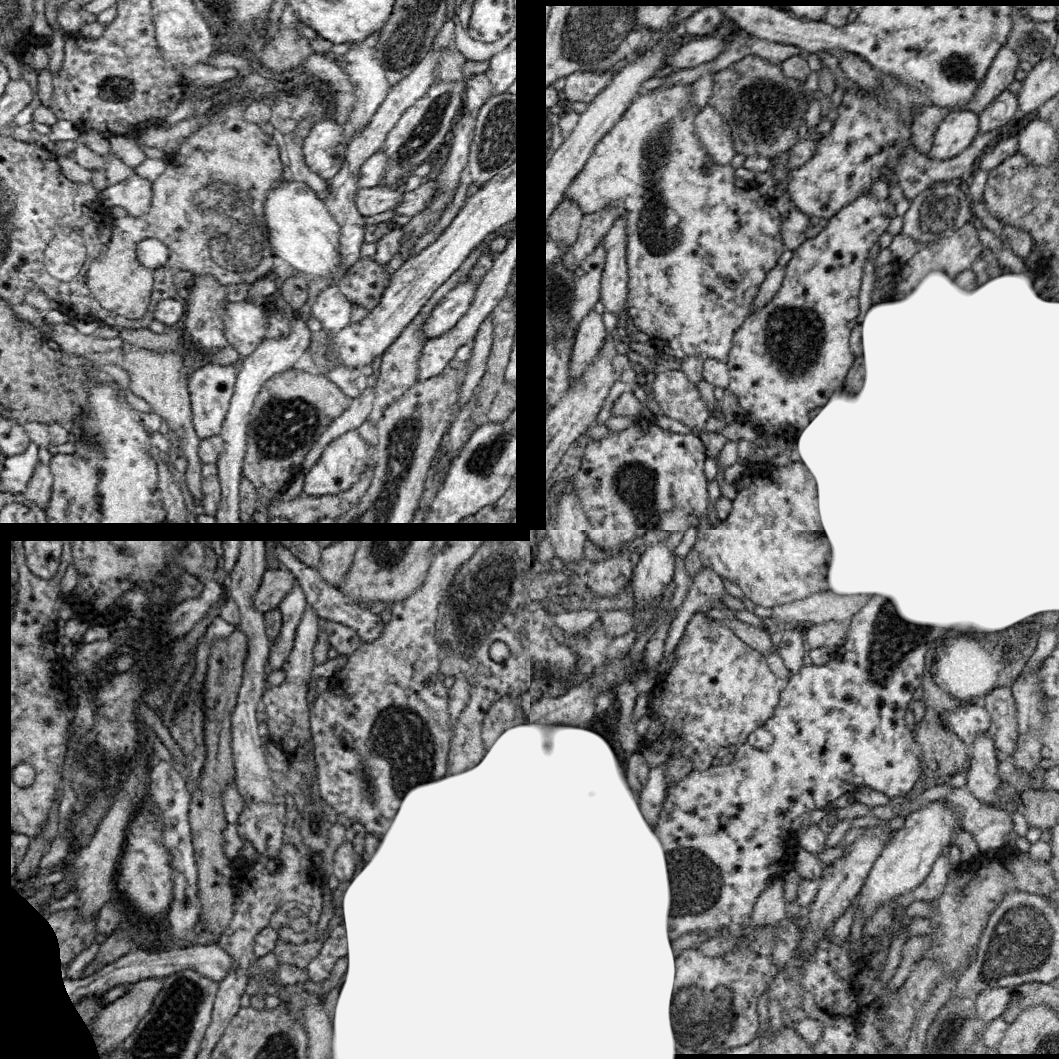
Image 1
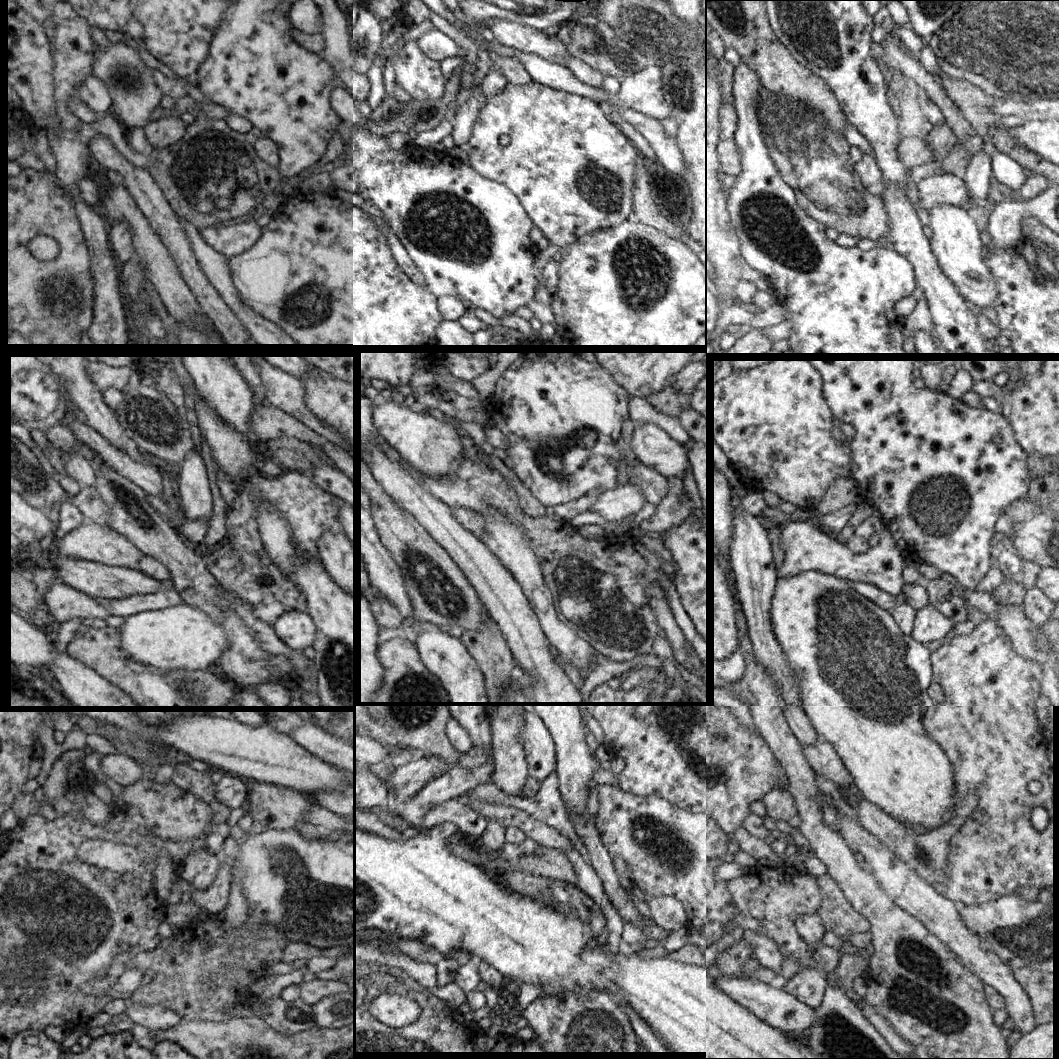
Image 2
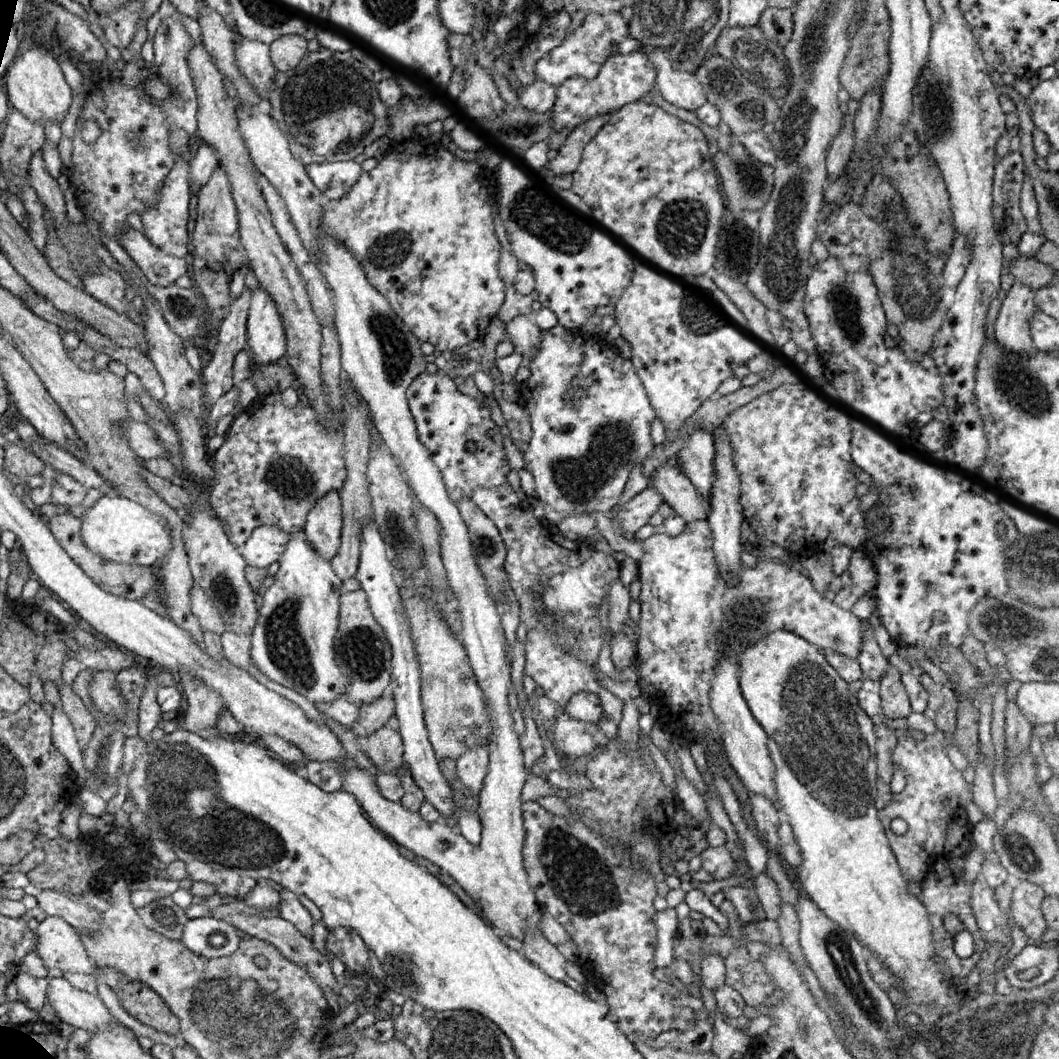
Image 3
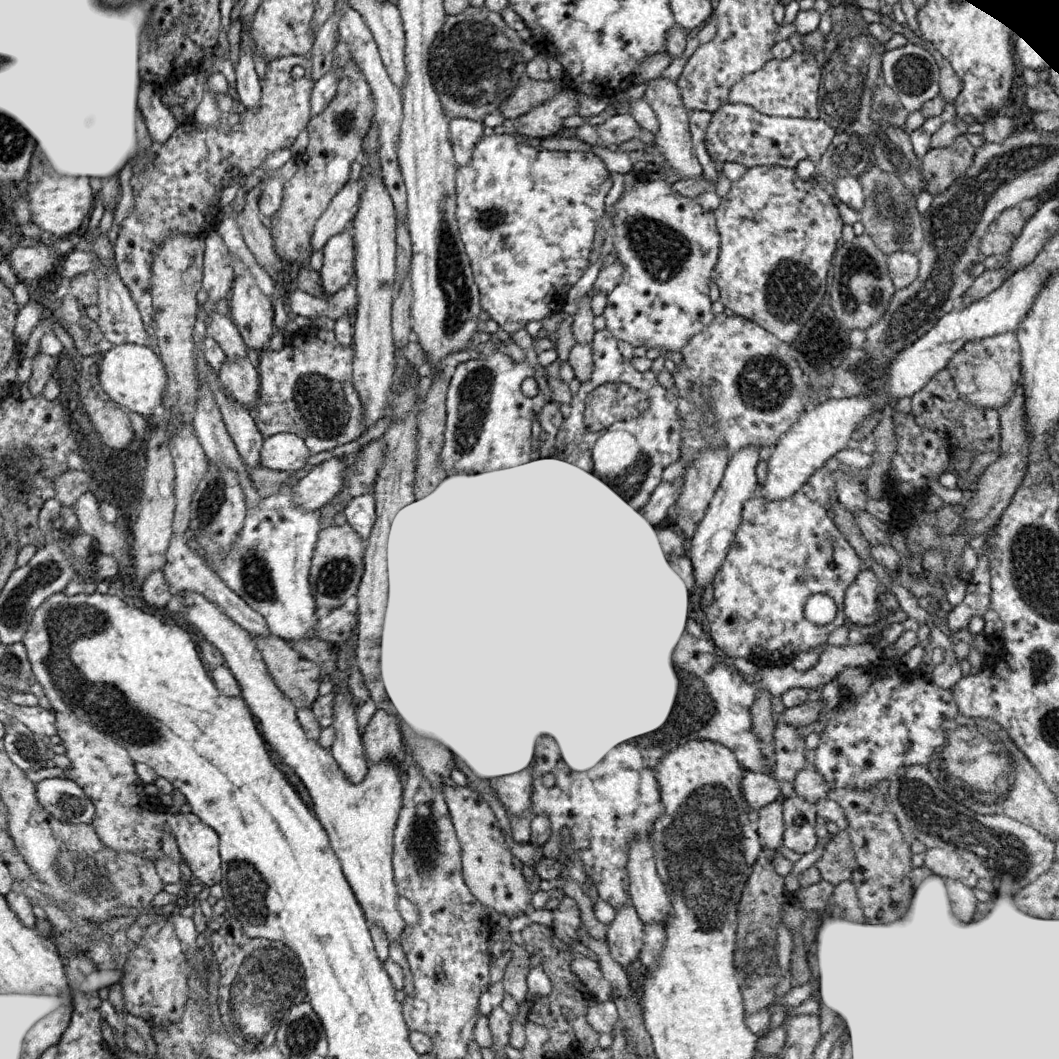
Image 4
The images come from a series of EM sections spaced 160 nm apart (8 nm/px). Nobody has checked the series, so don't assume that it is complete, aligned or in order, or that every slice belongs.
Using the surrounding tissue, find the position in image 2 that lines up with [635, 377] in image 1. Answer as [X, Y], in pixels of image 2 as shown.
[442, 396]

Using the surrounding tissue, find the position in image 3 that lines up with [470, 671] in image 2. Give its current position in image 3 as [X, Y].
[413, 645]

